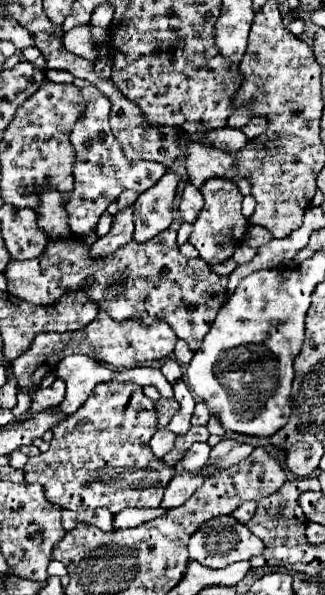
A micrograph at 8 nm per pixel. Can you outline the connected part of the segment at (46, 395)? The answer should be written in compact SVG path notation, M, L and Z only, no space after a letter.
M56 378L55 382L47 388L38 388L33 392L33 402L31 402L31 412L39 414L41 410L53 408L61 404L65 398L65 382Z

